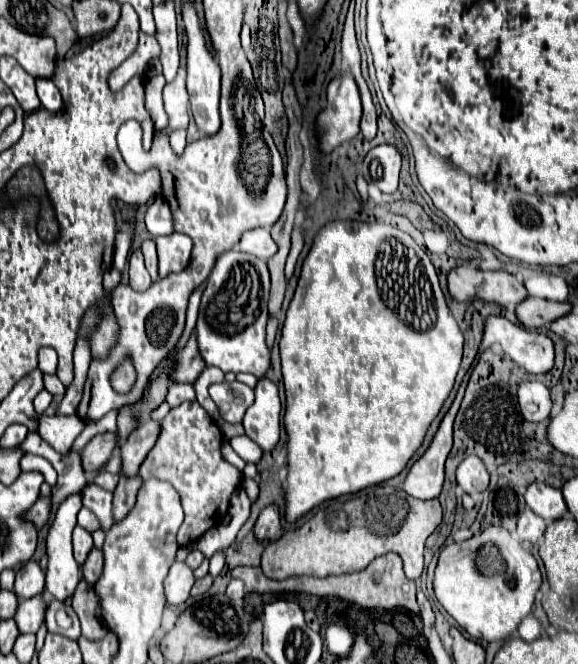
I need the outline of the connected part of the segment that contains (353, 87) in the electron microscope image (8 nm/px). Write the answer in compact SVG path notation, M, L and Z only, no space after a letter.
M345 73L335 77L327 87L327 107L317 117L317 133L321 133L321 151L331 153L341 143L359 133L361 95L355 79Z

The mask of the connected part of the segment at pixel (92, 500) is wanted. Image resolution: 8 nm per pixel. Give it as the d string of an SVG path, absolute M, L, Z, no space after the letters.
M89 483L81 489L81 495L83 495L83 507L87 507L97 515L103 531L109 531L113 525L113 517L111 517L113 493L97 487L95 483Z

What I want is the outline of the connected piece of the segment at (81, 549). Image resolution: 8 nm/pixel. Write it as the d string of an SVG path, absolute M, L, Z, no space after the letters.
M75 525L75 529L73 529L73 551L75 551L75 561L79 563L79 567L83 567L87 555L91 553L91 547L93 547L91 533L87 533L83 527Z

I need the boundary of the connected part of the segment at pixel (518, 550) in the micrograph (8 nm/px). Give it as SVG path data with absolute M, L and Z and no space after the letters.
M475 535L461 543L449 543L441 549L433 589L437 601L445 607L445 611L473 637L483 641L499 641L507 639L525 615L531 613L535 593L541 587L541 573L535 557L525 551L519 543L501 543L503 559L507 563L507 571L497 577L483 577L475 569L475 553L481 547L481 537Z

